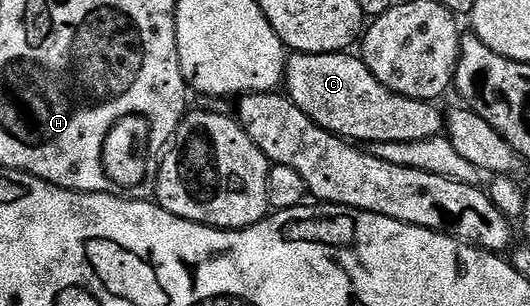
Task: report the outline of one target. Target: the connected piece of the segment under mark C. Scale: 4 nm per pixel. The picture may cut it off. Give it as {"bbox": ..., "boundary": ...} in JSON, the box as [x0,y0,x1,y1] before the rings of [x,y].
{"bbox":[284,53,443,145],"boundary":[[[293,53],[288,56],[285,65],[284,90],[288,99],[299,107],[322,129],[343,140],[352,141],[357,145],[368,145],[371,143],[382,143],[383,141],[423,141],[443,131],[443,111],[432,102],[424,99],[412,99],[403,97],[387,85],[383,85],[367,69],[367,65],[356,54],[338,53],[335,55],[302,55]]]}

